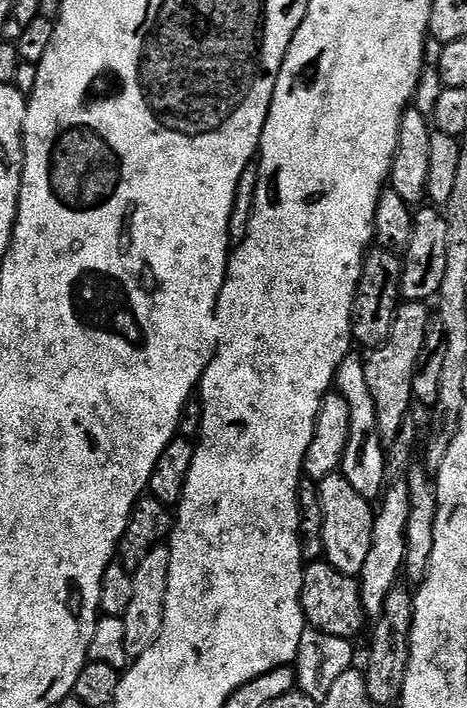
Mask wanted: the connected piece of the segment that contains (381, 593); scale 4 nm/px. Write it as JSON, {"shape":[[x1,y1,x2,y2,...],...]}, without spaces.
{"shape":[[400,478,387,485,386,491,379,501,370,555,366,557,366,566,362,566,358,577,364,611,369,617,375,618,384,611,386,598,391,594,393,588,397,587,399,580,396,579,404,572,406,530,409,522,410,490,407,479]]}

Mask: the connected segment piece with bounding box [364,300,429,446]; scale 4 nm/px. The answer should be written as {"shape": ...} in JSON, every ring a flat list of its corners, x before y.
{"shape":[[410,300,401,303,396,309,394,326,386,338,386,342,378,348,371,349,370,355,364,360,364,369,366,370,366,382,370,386,370,394,374,394,374,410,378,410,378,430,380,431,380,441,384,445,390,445,401,429,408,411,414,408,414,397,412,387,414,386,414,374,418,362,425,355,424,343,428,340,428,307,427,303]]}

